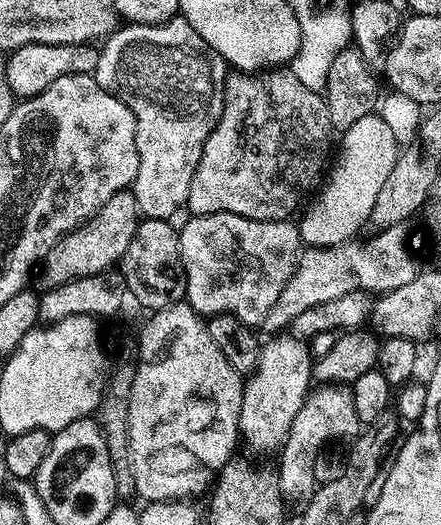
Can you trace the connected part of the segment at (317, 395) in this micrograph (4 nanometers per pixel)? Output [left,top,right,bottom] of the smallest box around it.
[279,384,362,504]

